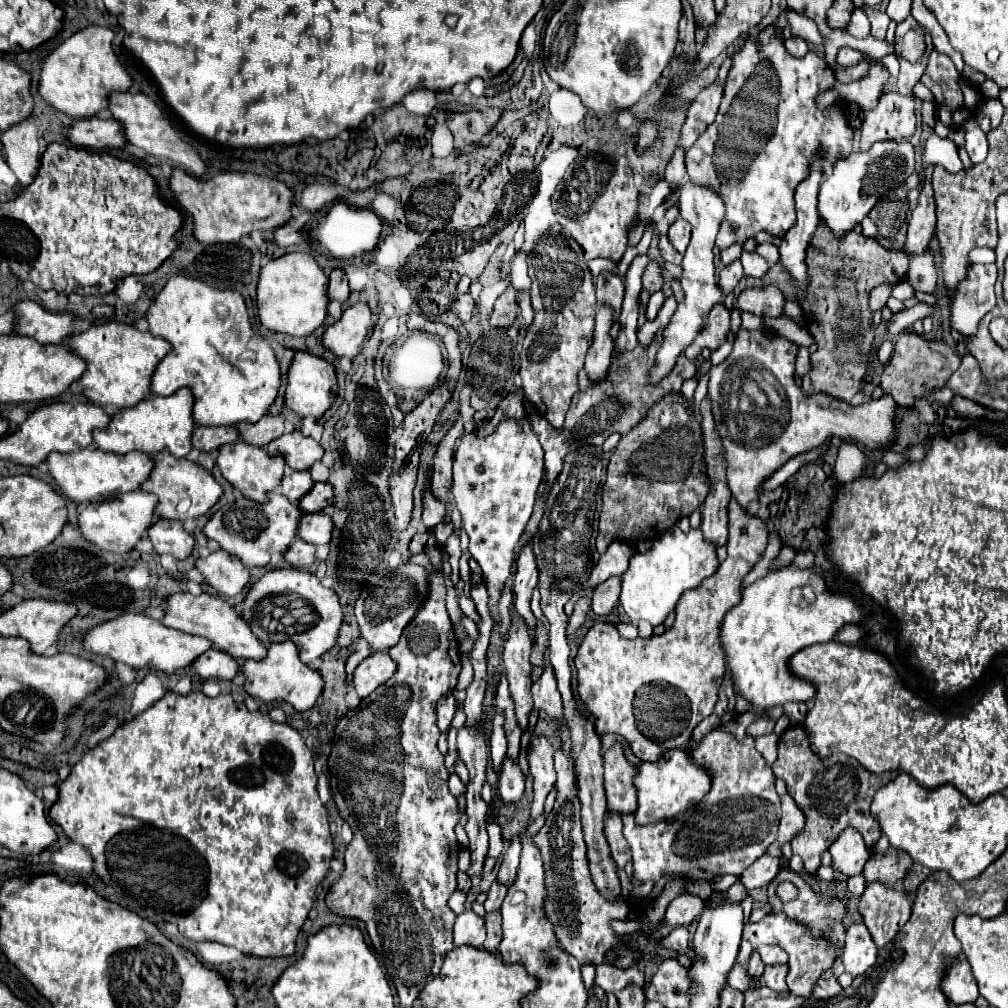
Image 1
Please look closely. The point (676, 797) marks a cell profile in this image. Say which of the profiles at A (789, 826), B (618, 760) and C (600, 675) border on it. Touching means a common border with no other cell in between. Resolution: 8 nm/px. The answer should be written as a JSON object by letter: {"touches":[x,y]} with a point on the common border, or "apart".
{"A":"apart","B":{"touches":[636,788]},"C":{"touches":[677,747]}}

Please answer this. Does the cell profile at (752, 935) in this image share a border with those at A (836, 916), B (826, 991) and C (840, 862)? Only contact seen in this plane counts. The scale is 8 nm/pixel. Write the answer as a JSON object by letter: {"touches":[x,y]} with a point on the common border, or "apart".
{"A":{"touches":[806,926]},"B":{"touches":[816,979]},"C":"apart"}

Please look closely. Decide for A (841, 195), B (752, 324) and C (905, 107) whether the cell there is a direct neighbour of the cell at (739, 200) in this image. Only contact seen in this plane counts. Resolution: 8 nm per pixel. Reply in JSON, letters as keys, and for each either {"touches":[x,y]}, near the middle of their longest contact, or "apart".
{"A":{"touches":[842,158]},"B":"apart","C":{"touches":[856,140]}}

